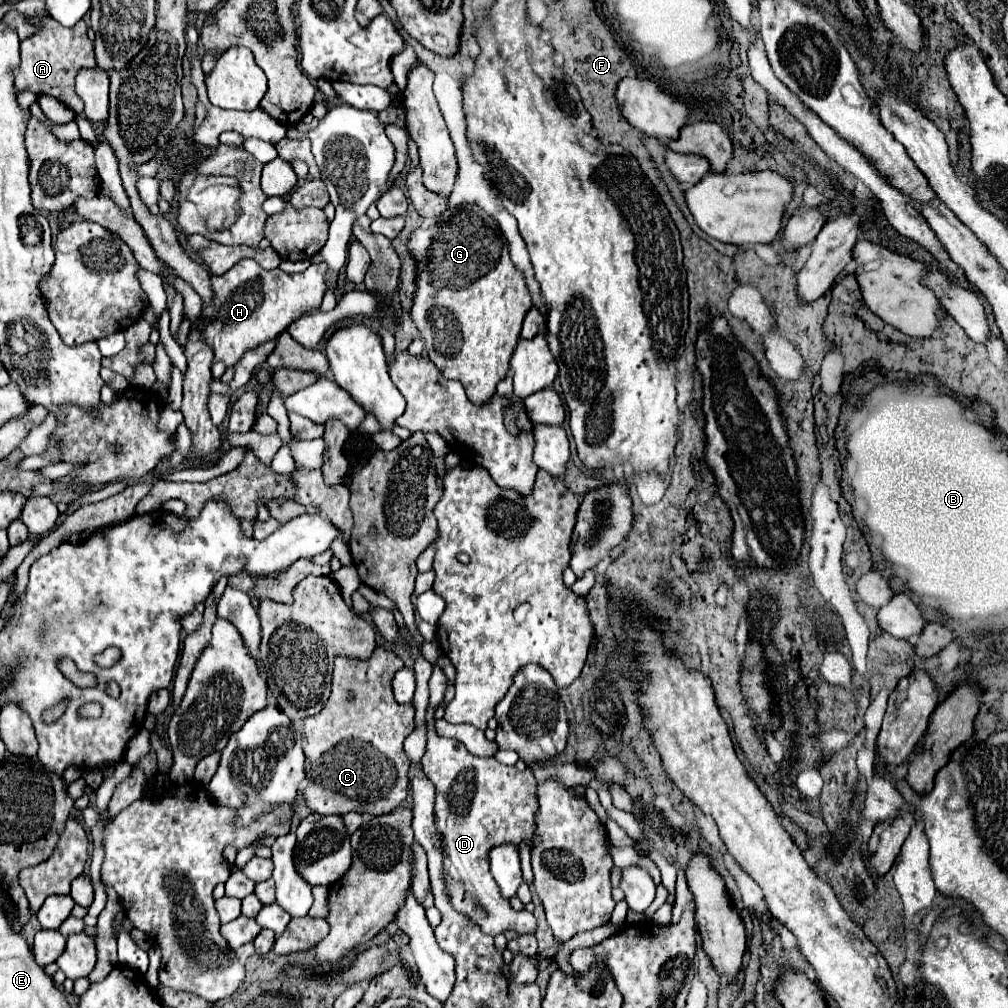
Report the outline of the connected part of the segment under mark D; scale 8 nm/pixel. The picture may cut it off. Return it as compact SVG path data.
M438 665L433 666L429 680L429 703L426 709L427 744L422 757L422 771L436 785L436 827L442 833L444 845L444 877L450 889L454 909L466 913L488 935L516 931L522 935L536 933L536 917L514 911L502 899L500 889L490 875L488 853L502 843L518 845L522 839L534 839L534 813L536 813L536 779L532 769L522 773L514 767L492 759L474 757L462 743L438 737L434 727L434 712L444 698L448 679Z

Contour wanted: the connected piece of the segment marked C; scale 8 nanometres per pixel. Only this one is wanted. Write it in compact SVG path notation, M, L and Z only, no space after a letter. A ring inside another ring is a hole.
M376 647L370 661L346 661L346 657L336 657L330 699L320 713L304 719L306 779L302 793L312 811L320 815L344 815L350 811L380 815L390 813L408 797L410 761L404 755L402 743L414 731L414 705L398 705L392 697L392 677L402 667L402 659L384 647Z

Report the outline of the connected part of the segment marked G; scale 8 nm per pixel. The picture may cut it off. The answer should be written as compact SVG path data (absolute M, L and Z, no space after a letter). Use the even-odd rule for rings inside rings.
M448 209L444 211L438 221L430 227L430 229L416 229L408 243L406 243L412 259L416 261L416 291L414 291L414 305L410 309L410 317L412 321L416 323L418 331L422 333L422 339L426 343L426 351L428 351L428 357L432 359L432 363L442 371L444 377L448 379L458 379L464 389L466 389L466 395L472 403L484 403L488 401L488 397L492 397L496 393L496 383L500 379L504 379L506 371L508 371L508 363L510 363L510 355L514 351L514 347L518 345L518 339L520 339L520 327L522 327L522 321L526 317L526 313L530 311L532 307L532 299L530 299L530 291L526 287L526 281L524 281L524 275L522 271L516 269L514 261L510 259L510 251L508 251L508 243L506 239L502 237L502 233L496 229L496 227L490 227L482 221L482 217L470 213L468 209Z

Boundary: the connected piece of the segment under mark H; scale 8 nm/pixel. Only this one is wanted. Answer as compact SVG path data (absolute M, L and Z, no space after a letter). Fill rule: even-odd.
M242 259L224 275L212 275L214 305L204 305L198 329L212 345L214 361L224 361L230 367L240 361L244 351L276 339L306 311L318 309L326 295L326 271L326 263L318 263L304 273L288 275L282 269L264 271L256 261Z

